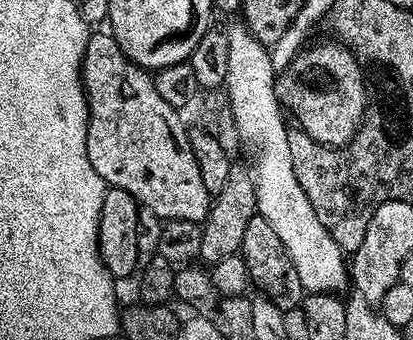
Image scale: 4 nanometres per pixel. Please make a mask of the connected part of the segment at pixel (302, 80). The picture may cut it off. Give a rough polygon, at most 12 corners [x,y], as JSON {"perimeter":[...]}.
{"perimeter":[[337,40],[277,75],[278,100],[328,148],[354,138],[368,83]]}

